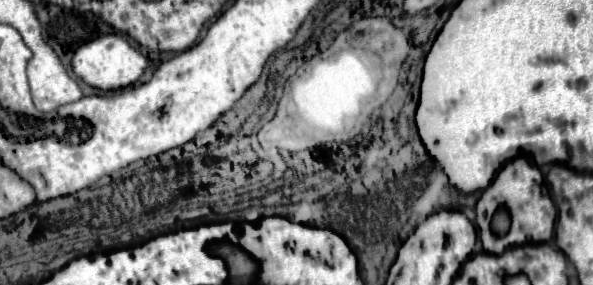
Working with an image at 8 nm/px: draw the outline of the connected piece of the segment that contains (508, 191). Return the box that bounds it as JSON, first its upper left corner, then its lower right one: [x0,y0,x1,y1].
[476,156,558,254]

